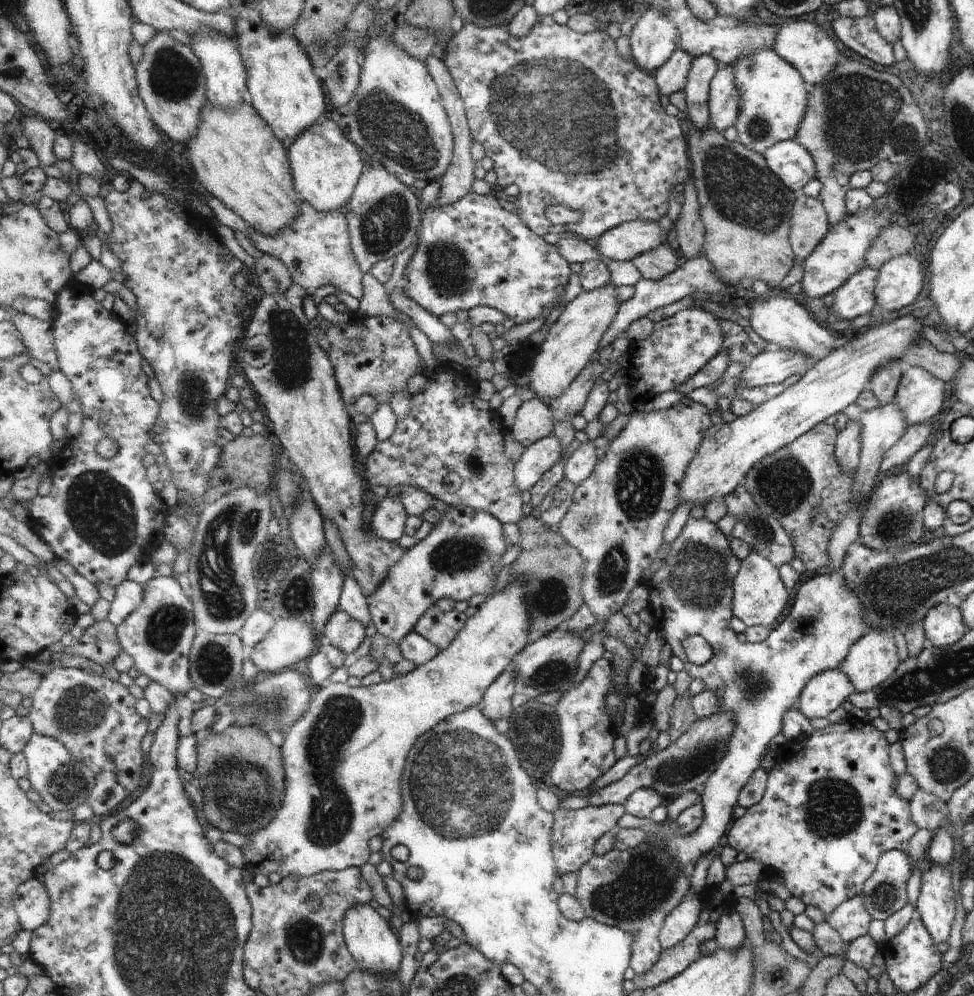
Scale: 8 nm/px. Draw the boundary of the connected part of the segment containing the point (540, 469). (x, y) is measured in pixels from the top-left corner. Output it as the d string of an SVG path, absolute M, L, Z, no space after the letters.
M557 436L546 437L525 448L522 457L514 464L514 484L519 491L531 490L563 456Z

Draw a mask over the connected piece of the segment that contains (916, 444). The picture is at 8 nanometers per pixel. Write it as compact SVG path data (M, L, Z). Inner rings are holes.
M925 424L907 426L901 438L883 454L879 472L885 472L901 464L907 465L913 454L929 442L930 435L931 430Z

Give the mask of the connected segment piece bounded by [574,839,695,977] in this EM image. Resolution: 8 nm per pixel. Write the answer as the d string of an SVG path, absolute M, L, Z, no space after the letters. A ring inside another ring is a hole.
M650 839L633 851L613 850L589 860L578 873L574 895L587 917L636 934L631 966L635 977L647 975L661 959L661 930L669 914L687 897L691 870L695 870L691 865L681 867L656 840Z

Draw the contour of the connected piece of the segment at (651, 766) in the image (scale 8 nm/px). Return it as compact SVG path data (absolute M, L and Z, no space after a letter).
M719 711L708 718L698 719L682 738L636 765L621 781L605 789L589 792L585 796L590 802L588 806L624 804L629 796L640 789L652 789L661 797L671 799L688 790L699 791L724 756L733 723L730 711Z

